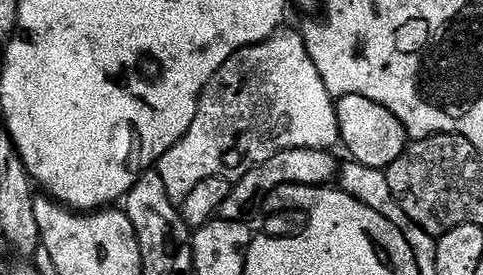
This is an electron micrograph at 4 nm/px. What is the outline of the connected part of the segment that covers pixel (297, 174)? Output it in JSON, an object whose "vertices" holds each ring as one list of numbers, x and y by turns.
{"vertices":[[289,149,269,157,269,161,257,165,249,173,242,175,240,179,234,180,229,197,225,197,225,205,221,205,219,215,226,222,242,223,248,218,246,215,254,207,257,207,260,200,266,197,270,191,277,189,281,185,296,183,297,185,321,187,330,184,337,175,337,163,335,165,335,159,331,154,330,150]]}

